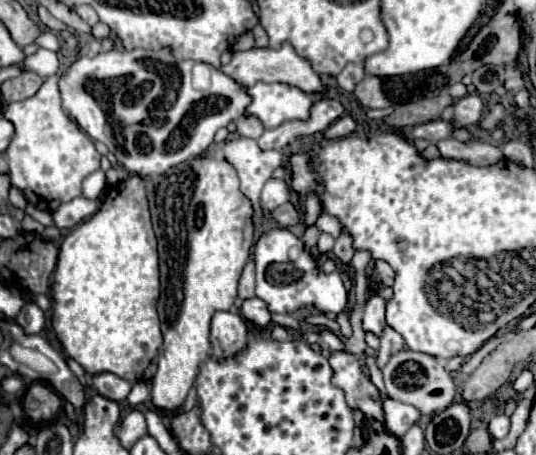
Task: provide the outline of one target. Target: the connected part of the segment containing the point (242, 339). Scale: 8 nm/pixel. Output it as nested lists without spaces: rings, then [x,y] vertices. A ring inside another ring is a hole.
[[[218,311],[212,319],[212,345],[214,357],[224,361],[244,351],[248,341],[248,327],[244,319],[234,311]]]

